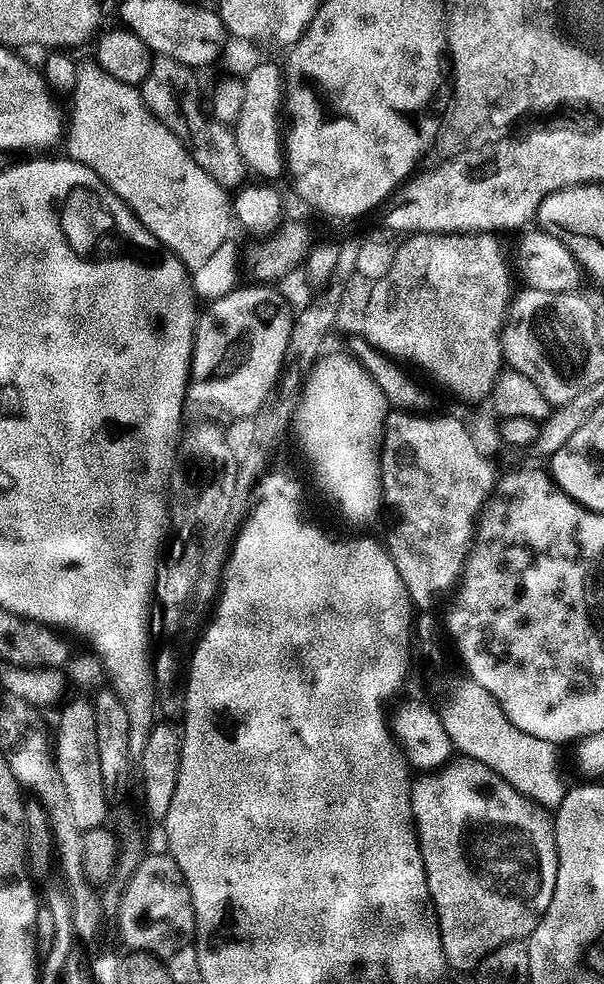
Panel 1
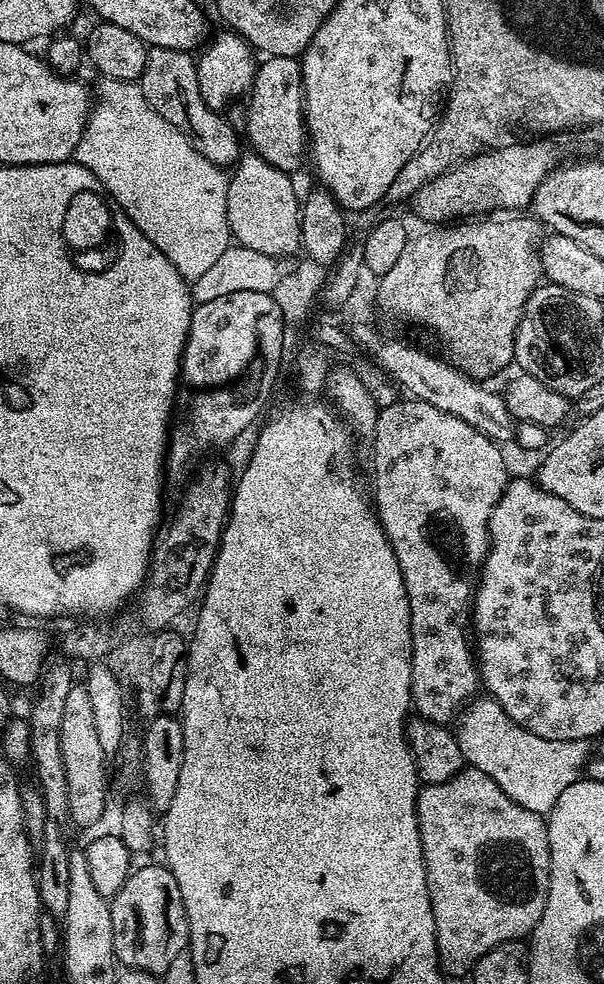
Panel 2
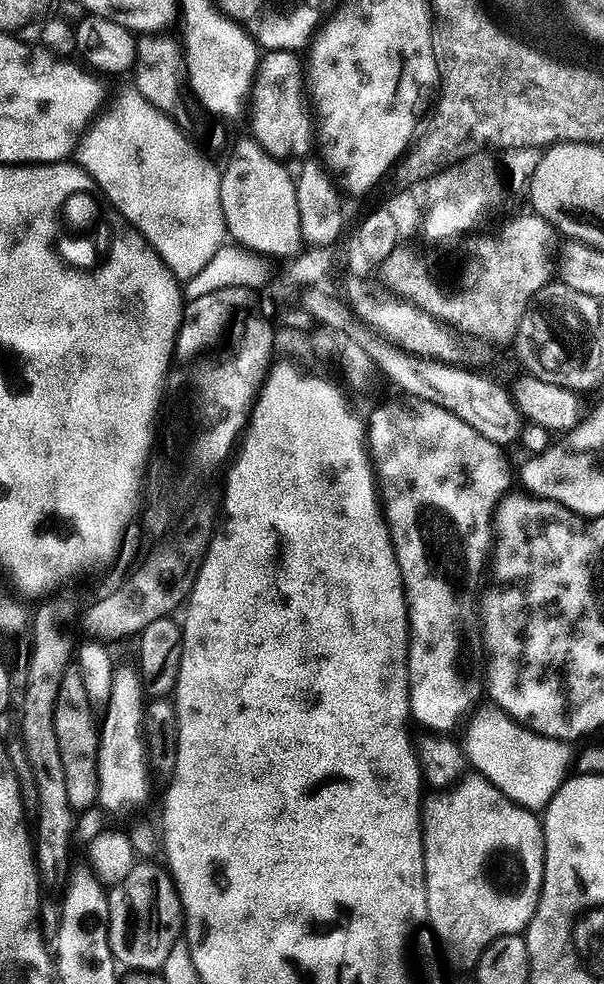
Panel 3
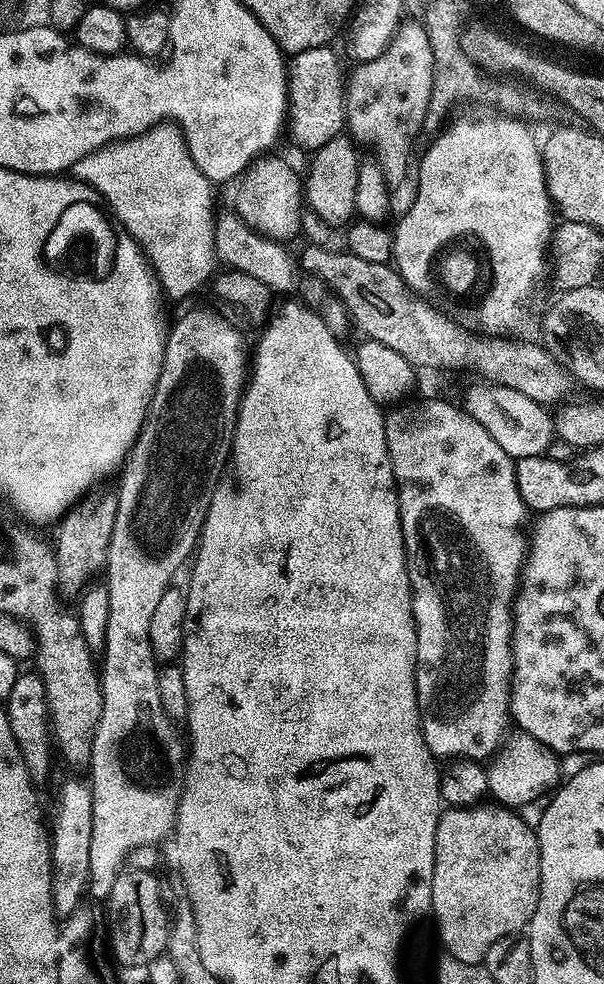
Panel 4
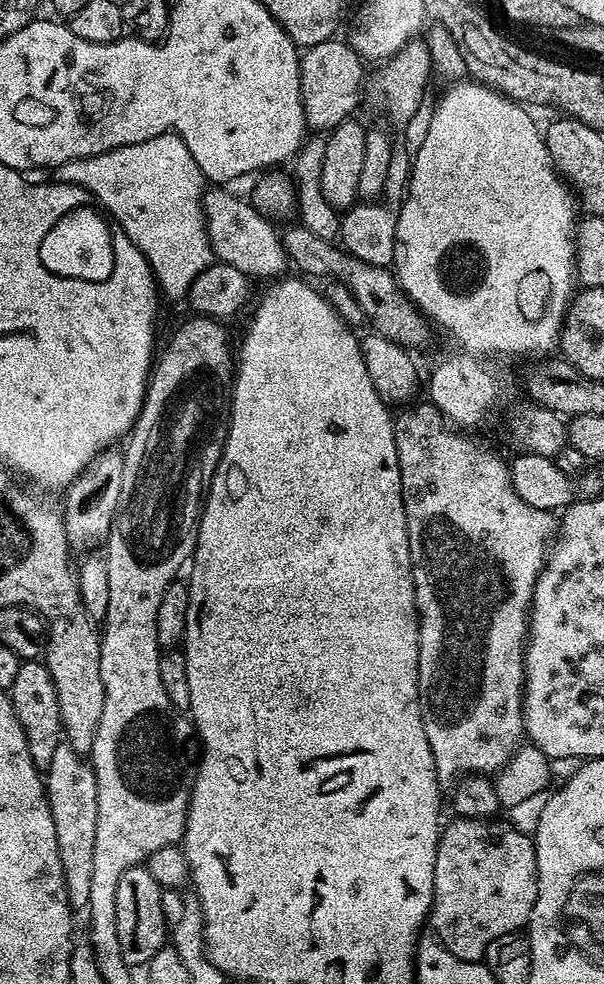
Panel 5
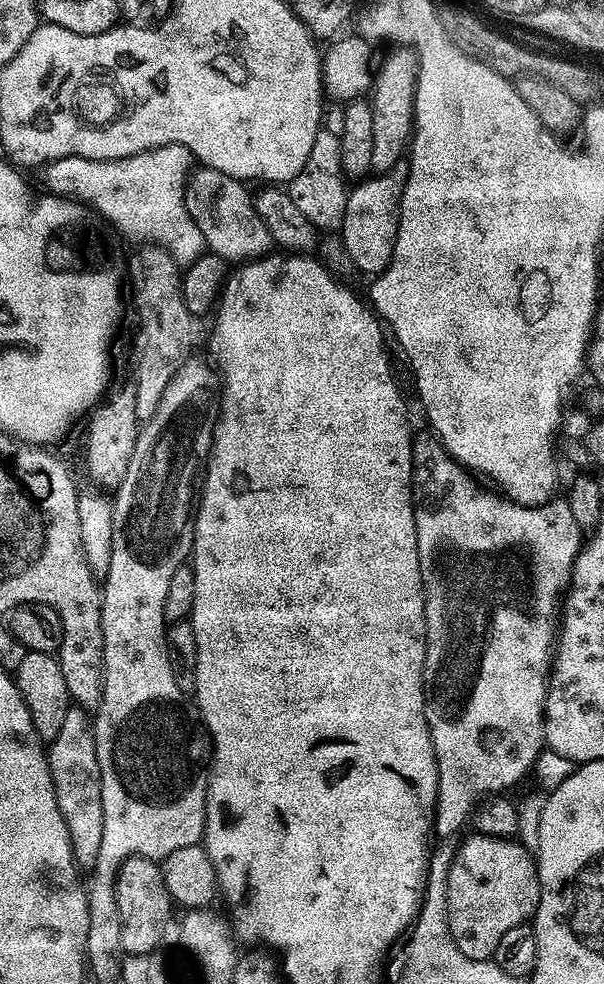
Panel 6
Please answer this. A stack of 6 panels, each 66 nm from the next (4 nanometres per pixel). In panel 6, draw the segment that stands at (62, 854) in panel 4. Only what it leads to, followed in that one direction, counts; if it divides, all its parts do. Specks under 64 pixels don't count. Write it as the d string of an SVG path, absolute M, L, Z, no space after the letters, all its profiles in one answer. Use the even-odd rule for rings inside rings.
M69 708L58 736L49 743L46 755L55 798L70 836L72 857L81 871L90 872L97 864L102 842L102 794L96 739L86 716L83 709Z

